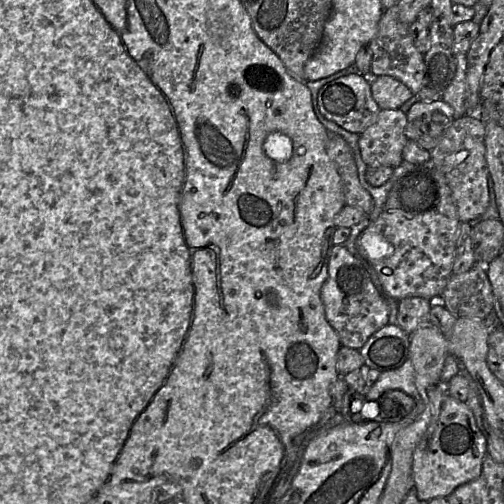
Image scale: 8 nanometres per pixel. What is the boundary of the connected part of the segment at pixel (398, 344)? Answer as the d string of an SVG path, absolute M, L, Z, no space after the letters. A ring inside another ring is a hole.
M387 324L373 333L359 352L364 366L384 372L400 367L408 358L409 335L397 324Z

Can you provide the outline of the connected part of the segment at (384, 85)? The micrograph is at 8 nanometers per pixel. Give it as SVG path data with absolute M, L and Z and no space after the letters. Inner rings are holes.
M392 76L371 77L371 94L380 109L399 109L414 94Z

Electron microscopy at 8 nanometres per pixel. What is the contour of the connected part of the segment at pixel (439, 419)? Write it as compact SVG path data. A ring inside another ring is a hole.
M438 384L429 390L428 396L431 421L414 450L411 468L416 496L427 502L447 498L457 487L477 479L487 455L486 438L468 405L441 390Z

